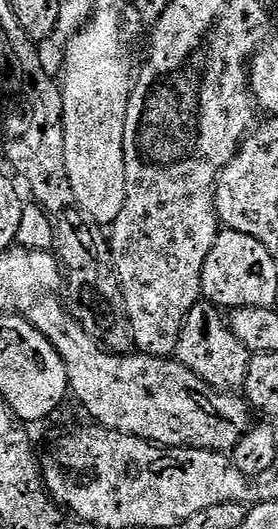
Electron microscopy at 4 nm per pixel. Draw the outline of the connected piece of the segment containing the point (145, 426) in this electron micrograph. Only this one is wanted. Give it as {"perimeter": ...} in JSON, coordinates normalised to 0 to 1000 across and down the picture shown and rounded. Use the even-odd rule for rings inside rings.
{"perimeter":[[[209,560],[140,561],[104,586],[101,605],[194,652],[209,671],[230,681],[237,709],[252,720],[248,743],[263,750],[270,745],[295,758],[299,771],[338,788],[327,792],[349,803],[378,805],[385,813],[424,813],[435,820],[471,820],[522,836],[558,836],[565,843],[673,843],[694,851],[788,854],[838,853],[863,830],[903,811],[906,769],[881,750],[770,735],[723,711],[694,707],[673,692],[658,692],[622,675],[550,677],[543,669],[507,665],[410,669],[317,631]]]}

